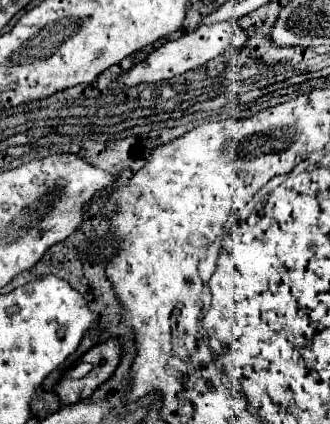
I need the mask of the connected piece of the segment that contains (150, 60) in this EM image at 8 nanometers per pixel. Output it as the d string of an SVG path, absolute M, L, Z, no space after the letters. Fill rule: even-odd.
M218 22L218 24L210 24L210 26L200 26L198 30L186 32L178 40L168 40L166 44L156 48L144 62L122 72L122 76L118 76L118 82L126 88L132 88L132 86L138 86L138 84L162 82L162 80L168 80L172 76L184 74L188 70L200 68L208 60L222 54L228 46L232 46L236 52L240 52L246 46L246 34L242 32L242 28L238 28L236 22Z

